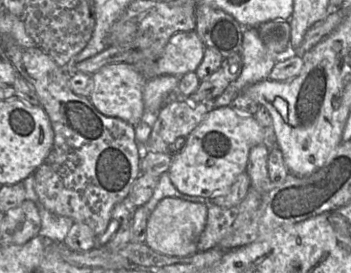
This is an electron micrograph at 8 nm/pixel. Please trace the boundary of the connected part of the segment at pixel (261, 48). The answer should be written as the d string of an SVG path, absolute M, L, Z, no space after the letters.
M246 28L243 33L241 52L243 67L238 78L211 102L212 108L231 105L233 99L247 86L269 78L274 65L285 55L270 53L258 36L255 28Z

